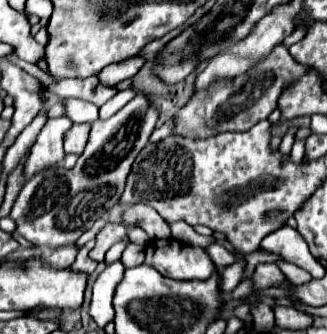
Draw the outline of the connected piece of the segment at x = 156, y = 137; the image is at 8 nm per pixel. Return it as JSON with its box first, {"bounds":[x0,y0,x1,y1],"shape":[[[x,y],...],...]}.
{"bounds":[149,118,173,143],"shape":[[[173,118],[167,121],[164,125],[159,128],[156,128],[153,133],[151,134],[149,141],[151,143],[158,143],[159,141],[165,139],[166,137],[170,136],[173,131]]]}

